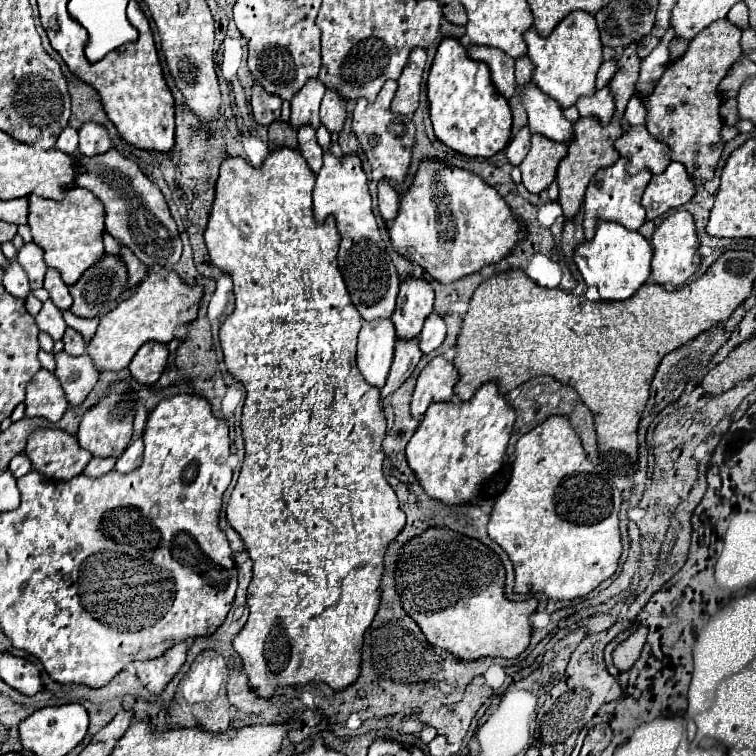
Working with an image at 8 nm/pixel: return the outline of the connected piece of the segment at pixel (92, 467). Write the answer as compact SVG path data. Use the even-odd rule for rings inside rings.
M92 458L88 468L84 470L84 474L90 478L100 478L100 476L108 474L114 468L114 464L116 464L114 458Z

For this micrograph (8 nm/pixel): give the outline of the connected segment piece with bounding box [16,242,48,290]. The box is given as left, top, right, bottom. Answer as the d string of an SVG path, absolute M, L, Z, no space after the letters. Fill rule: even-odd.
M28 242L24 244L20 250L18 250L18 264L24 268L28 280L30 280L30 288L42 288L42 282L44 282L44 274L46 274L46 264L42 260L42 248L38 248L36 244Z

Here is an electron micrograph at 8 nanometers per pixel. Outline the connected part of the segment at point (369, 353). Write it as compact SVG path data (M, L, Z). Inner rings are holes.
M390 318L364 320L358 334L358 370L366 382L382 388L388 378L396 342L396 330Z

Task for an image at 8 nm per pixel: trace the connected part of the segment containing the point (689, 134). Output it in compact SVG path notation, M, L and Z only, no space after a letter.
M726 18L712 22L690 40L688 52L682 58L666 66L654 92L640 100L646 108L648 132L672 148L672 160L682 162L694 180L708 180L714 176L724 148L720 140L722 120L718 114L718 84L742 54L740 34L742 30Z

